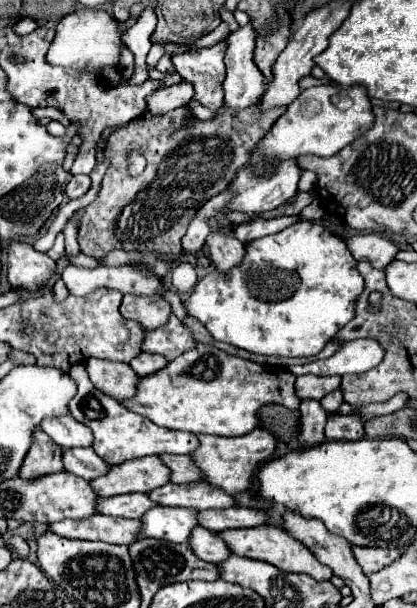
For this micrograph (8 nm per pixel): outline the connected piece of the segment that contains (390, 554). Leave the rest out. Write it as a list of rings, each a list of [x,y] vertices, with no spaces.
[[[356,545],[352,547],[352,553],[364,573],[380,571],[382,567],[386,567],[386,563],[394,561],[400,555],[400,551],[394,547],[380,549],[380,547],[356,547]]]

